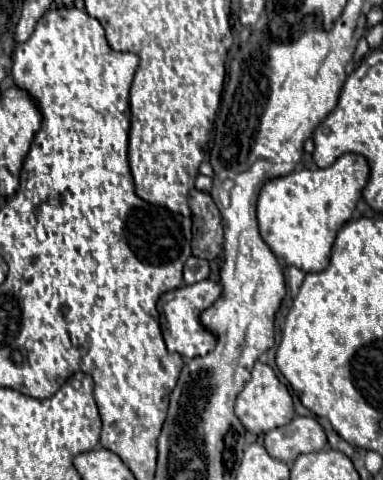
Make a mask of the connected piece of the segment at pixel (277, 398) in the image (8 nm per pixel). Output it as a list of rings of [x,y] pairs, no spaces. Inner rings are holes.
[[[255,363],[253,371],[251,371],[251,379],[245,383],[243,391],[237,397],[235,403],[235,413],[239,417],[239,421],[243,423],[243,427],[255,435],[259,433],[267,433],[273,427],[281,427],[285,423],[289,423],[295,417],[295,409],[293,409],[293,399],[287,391],[287,387],[277,379],[275,371],[265,365],[265,363]]]

